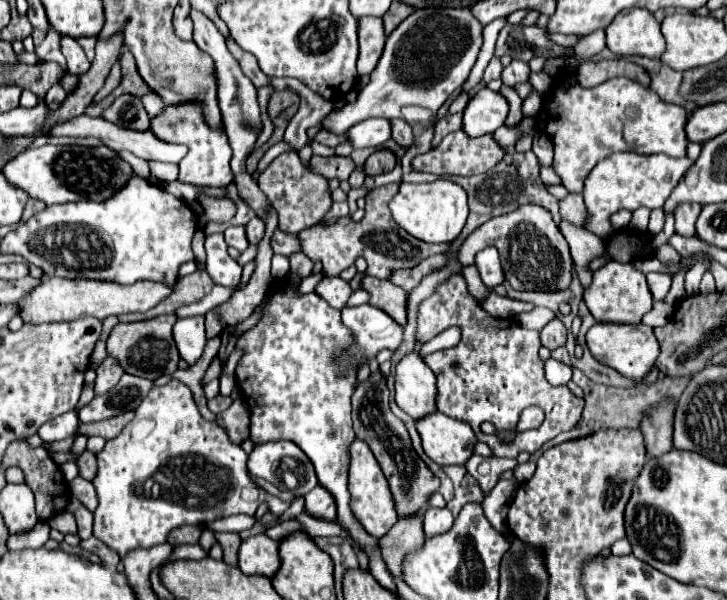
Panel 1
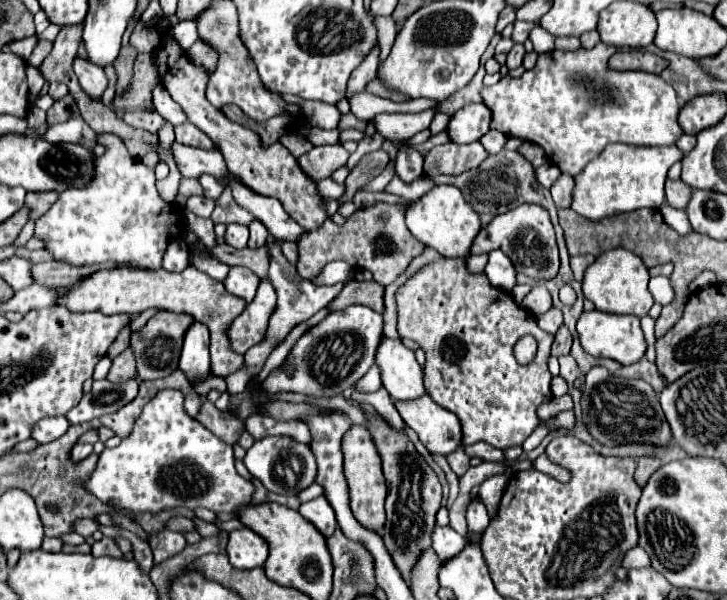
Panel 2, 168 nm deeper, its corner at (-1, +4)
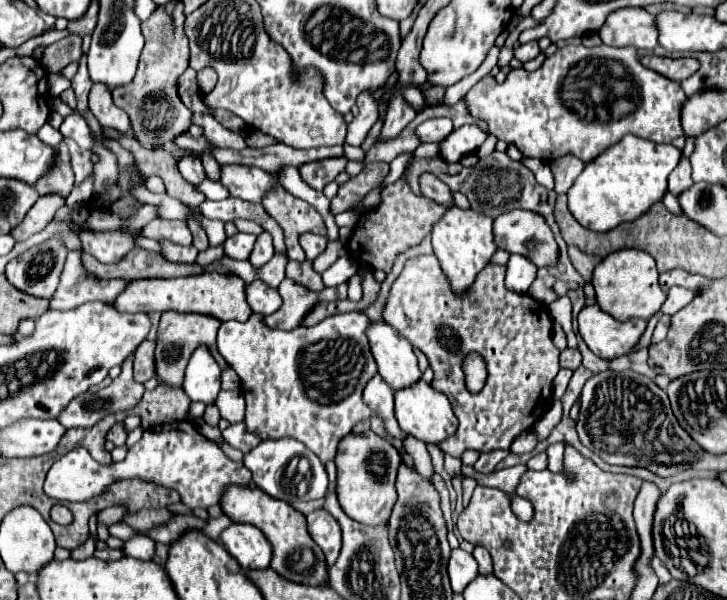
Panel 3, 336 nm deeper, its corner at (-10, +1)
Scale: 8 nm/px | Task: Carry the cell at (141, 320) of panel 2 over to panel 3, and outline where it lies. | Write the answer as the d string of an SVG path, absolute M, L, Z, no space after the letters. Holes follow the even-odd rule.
M134 354L127 357L127 361L121 365L121 375L113 379L113 383L97 393L83 393L77 399L73 399L59 417L59 423L63 427L93 427L97 421L101 421L105 415L117 413L117 411L129 411L139 403L139 399L145 393L145 387L133 381Z

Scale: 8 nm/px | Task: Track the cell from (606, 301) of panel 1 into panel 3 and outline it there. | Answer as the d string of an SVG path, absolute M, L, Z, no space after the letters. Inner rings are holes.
M621 249L607 255L593 271L593 287L597 293L597 305L607 311L611 317L619 321L627 321L633 317L649 319L653 317L661 305L665 303L665 293L657 283L655 259L641 249Z

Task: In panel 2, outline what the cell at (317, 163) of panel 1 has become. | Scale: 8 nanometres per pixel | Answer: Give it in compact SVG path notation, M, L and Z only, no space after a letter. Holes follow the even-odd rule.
M336 144L336 146L316 146L310 152L302 154L298 158L298 164L304 170L304 174L310 176L310 180L318 182L322 178L332 176L332 172L336 172L338 168L346 166L348 156L350 154L342 148L342 144Z

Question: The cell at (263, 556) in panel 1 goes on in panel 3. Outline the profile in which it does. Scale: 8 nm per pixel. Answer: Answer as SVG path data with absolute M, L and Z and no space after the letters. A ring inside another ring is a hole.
M233 523L221 533L221 541L243 569L267 569L271 563L271 543L253 525Z

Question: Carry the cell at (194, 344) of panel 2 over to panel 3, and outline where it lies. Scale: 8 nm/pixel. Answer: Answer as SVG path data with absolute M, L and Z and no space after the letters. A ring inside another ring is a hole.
M199 345L191 355L183 389L193 401L215 403L217 393L221 391L221 367L207 345Z

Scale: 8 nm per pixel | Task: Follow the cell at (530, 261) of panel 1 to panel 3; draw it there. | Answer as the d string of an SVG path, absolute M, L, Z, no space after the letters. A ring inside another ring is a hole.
M517 209L517 211L509 211L507 215L499 215L493 223L493 235L499 249L505 247L505 251L509 253L519 253L537 267L553 267L559 261L559 247L553 239L553 231L547 225L545 217L539 213Z

